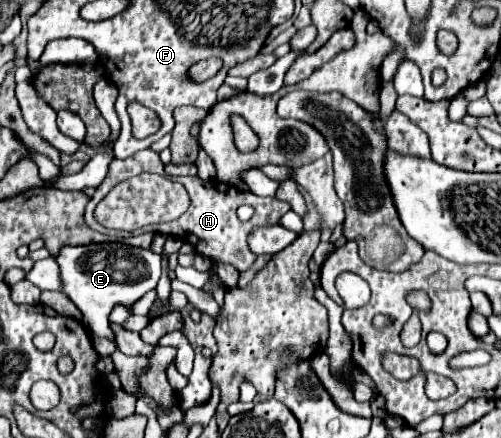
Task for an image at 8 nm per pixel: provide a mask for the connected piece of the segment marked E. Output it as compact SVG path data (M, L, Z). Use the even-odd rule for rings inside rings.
M89 243L65 245L55 255L61 277L61 293L65 293L83 313L83 325L91 337L111 337L109 315L115 305L131 307L147 291L153 291L161 279L161 257L149 249L125 243Z

